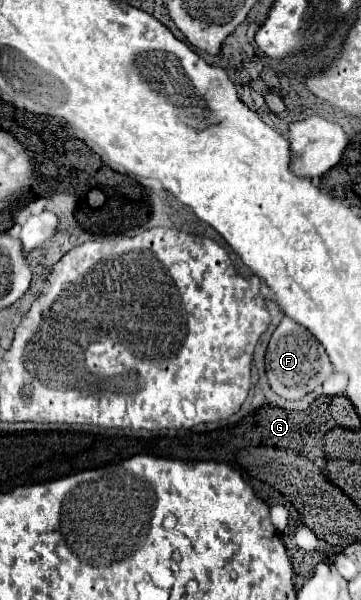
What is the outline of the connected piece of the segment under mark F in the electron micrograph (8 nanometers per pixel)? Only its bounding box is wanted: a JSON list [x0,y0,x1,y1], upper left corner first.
[266,318,334,400]

